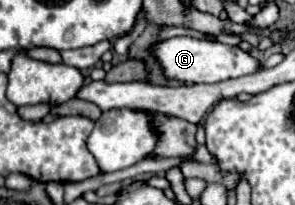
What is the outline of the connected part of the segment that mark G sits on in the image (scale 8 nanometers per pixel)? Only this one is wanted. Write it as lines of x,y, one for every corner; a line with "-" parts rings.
175,36
169,40
161,40
149,48
151,56
159,62
163,74
167,80
177,80
177,82
221,82
229,78
239,78
245,74
253,74
259,70
259,62
251,58
247,52
239,50
237,46
227,46
219,42
209,42
209,40
197,40
191,36

